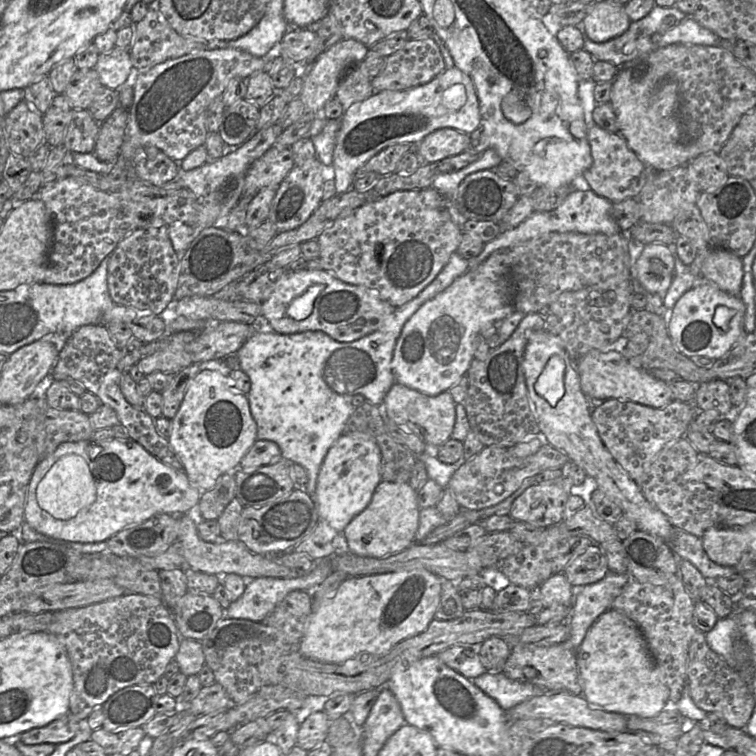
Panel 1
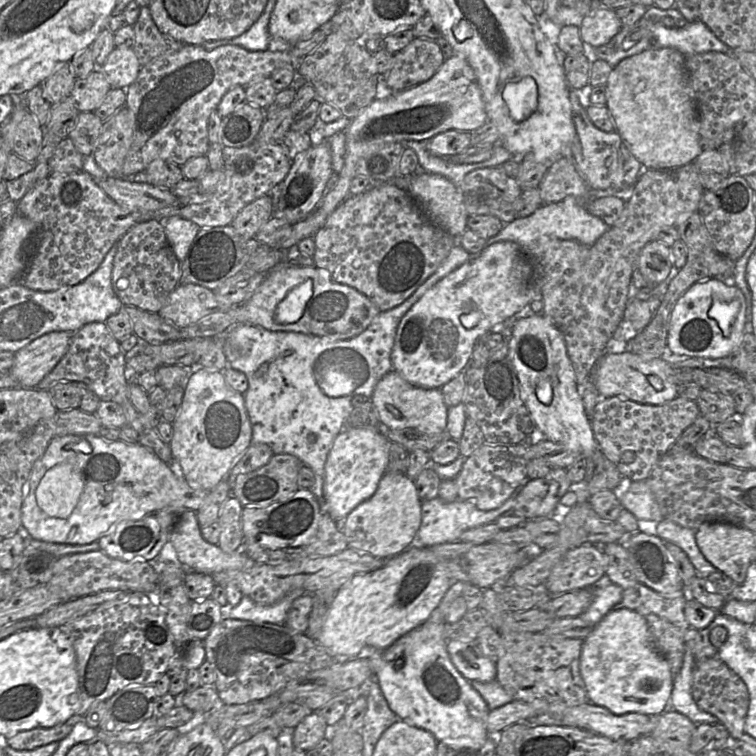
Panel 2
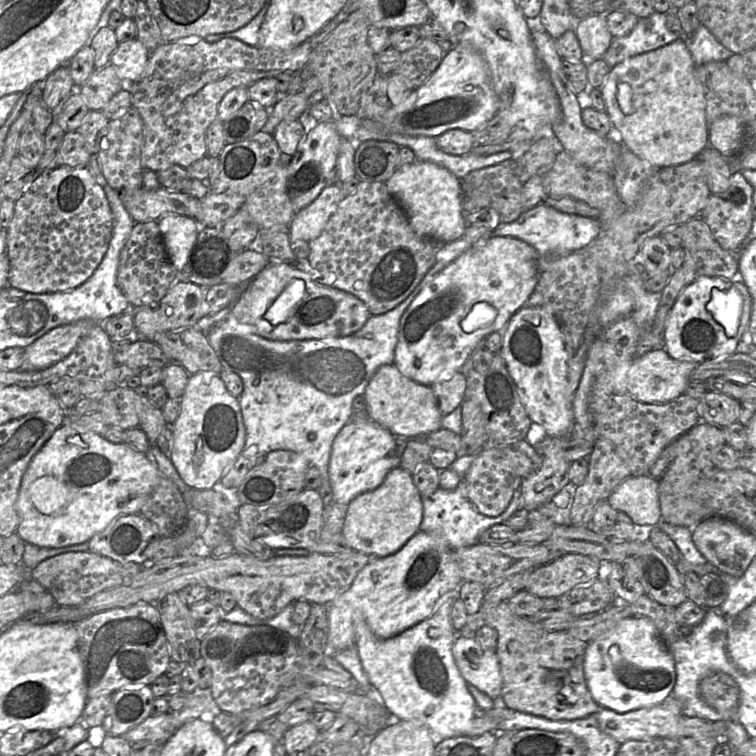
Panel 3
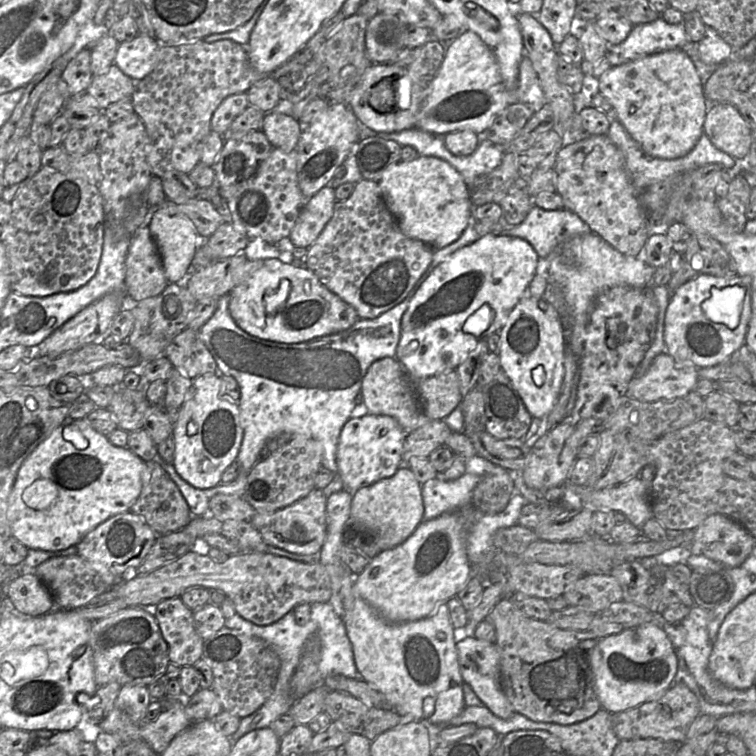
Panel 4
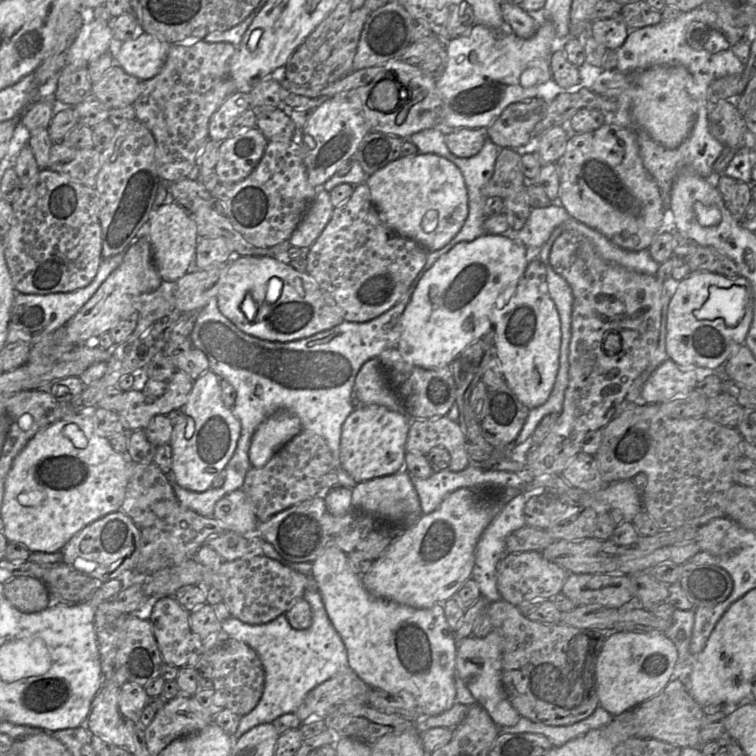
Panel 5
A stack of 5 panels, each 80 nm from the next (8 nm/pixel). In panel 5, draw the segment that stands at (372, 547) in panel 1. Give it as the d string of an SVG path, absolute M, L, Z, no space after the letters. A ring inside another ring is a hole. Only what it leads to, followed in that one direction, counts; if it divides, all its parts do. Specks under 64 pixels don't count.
M406 470L358 483L352 489L352 508L392 525L412 525L423 513L418 493Z

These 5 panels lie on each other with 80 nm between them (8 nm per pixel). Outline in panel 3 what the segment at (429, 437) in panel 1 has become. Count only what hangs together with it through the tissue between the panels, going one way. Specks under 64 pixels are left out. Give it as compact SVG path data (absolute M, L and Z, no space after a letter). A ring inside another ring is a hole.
M394 364L377 369L363 396L370 418L400 439L411 439L442 428L443 415L432 388L404 376Z

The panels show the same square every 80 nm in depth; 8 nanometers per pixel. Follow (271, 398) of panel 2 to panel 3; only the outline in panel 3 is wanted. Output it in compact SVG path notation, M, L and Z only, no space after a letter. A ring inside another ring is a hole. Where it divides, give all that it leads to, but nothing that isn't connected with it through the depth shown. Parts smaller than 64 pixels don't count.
M464 238L440 245L435 264L425 274L411 294L394 309L380 315L371 315L365 325L356 333L336 338L275 341L252 333L249 326L241 324L232 313L207 333L211 347L217 354L223 370L239 375L244 389L239 397L246 442L242 456L254 458L266 456L275 450L289 450L304 455L320 471L321 477L328 477L332 444L340 430L350 421L353 400L363 395L377 371L383 365L394 364L395 348L398 343L399 324L403 313L441 270L470 249L472 245Z

